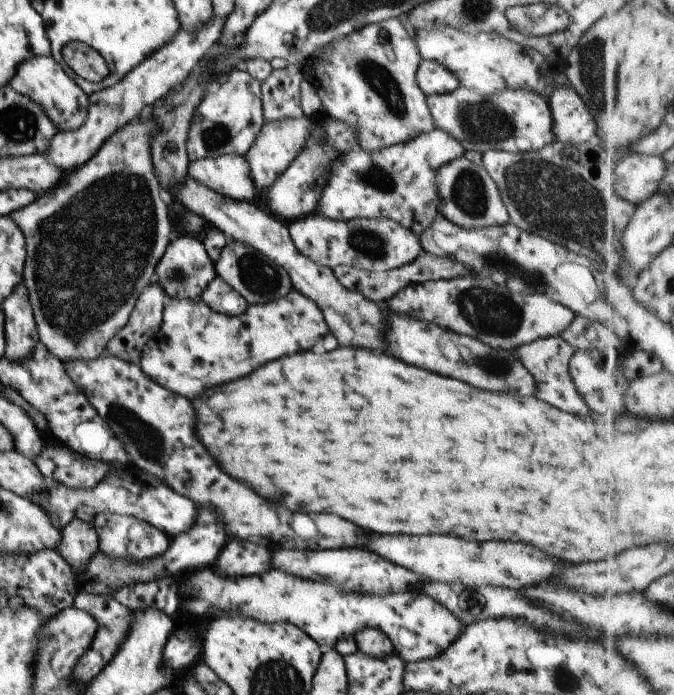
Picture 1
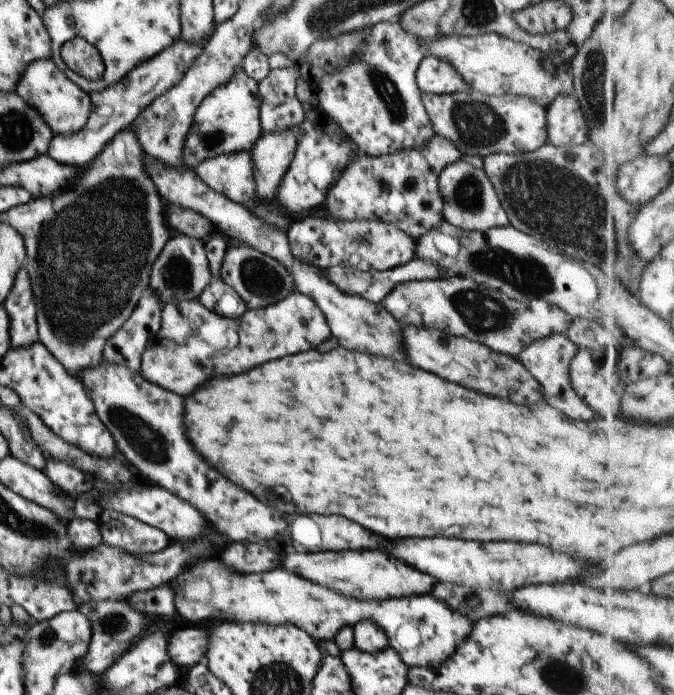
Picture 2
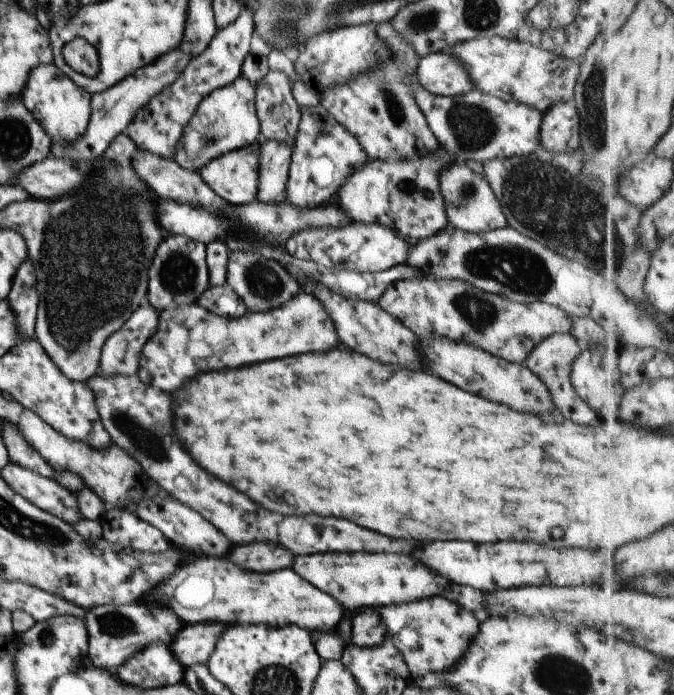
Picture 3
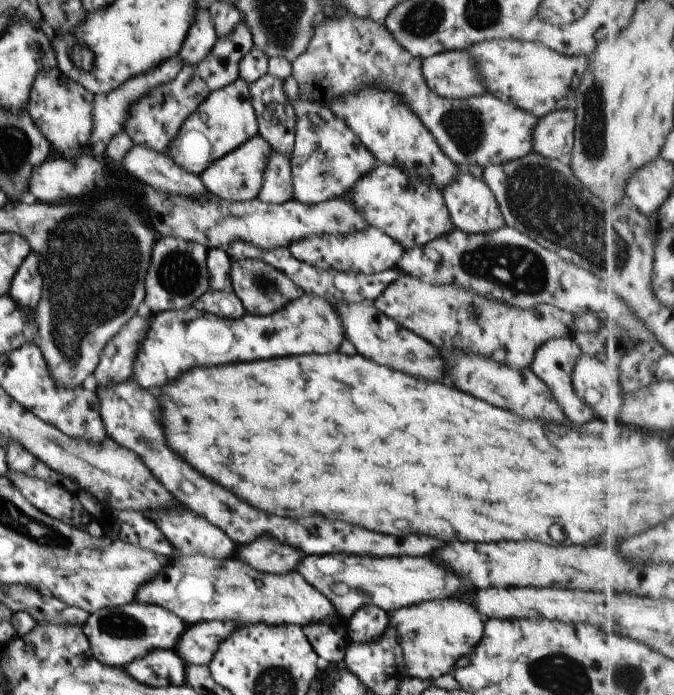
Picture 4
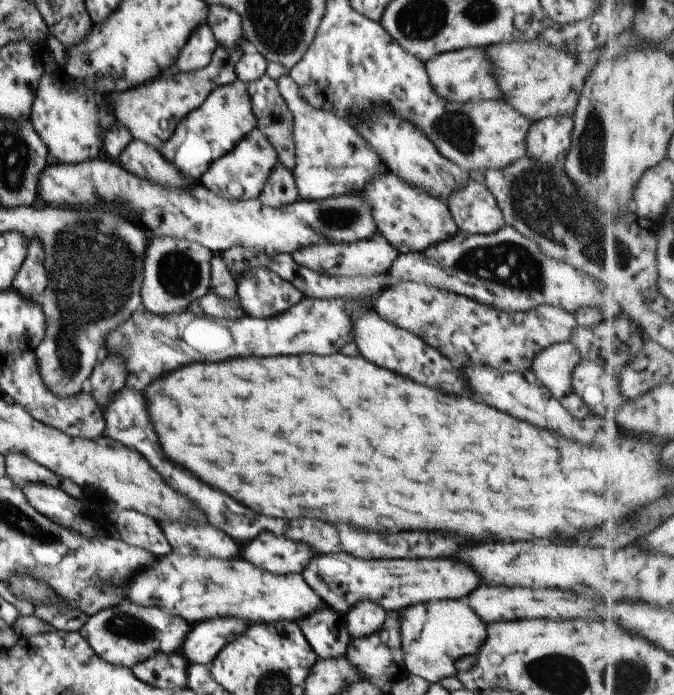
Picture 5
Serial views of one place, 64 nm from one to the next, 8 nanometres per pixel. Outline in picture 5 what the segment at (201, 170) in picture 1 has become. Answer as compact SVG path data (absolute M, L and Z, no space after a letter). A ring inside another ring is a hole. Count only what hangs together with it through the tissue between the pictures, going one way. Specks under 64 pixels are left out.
M256 126L224 156L215 160L201 176L202 184L214 194L234 200L258 199L270 173L279 162L276 149Z

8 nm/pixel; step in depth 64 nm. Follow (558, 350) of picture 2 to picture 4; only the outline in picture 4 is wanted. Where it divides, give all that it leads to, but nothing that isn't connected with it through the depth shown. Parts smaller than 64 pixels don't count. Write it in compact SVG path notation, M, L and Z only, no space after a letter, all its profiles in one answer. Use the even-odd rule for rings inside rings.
M573 338L552 339L535 352L532 364L529 366L534 374L537 374L546 383L556 402L562 407L564 414L576 426L590 422L595 417L592 409L575 392L571 379L574 366L582 353Z

